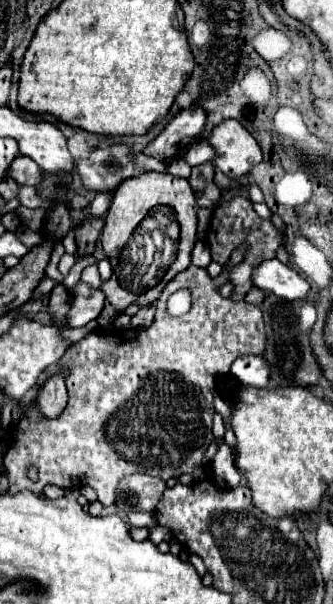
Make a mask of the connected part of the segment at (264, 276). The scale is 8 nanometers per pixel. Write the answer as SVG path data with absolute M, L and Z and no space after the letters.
M267 259L257 267L253 271L253 285L291 301L305 299L311 291L311 285L297 273L297 269L279 259Z

